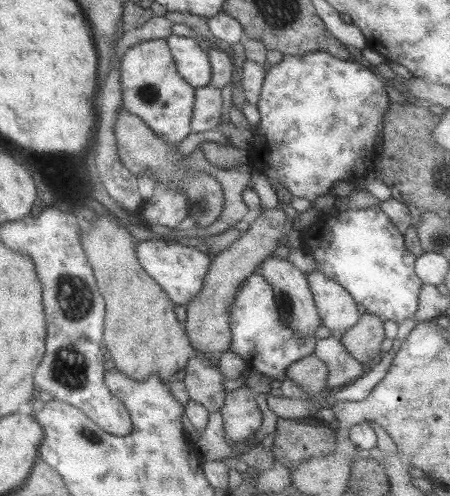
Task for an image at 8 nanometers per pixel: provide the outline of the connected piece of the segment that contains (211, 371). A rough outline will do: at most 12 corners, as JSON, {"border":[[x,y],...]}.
{"border":[[190,358],[184,382],[192,400],[218,412],[228,392],[224,374]]}

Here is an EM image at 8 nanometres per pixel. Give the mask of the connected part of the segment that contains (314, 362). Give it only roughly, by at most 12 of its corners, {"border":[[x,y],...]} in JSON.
{"border":[[315,354],[290,365],[287,376],[319,397],[328,388],[328,366]]}

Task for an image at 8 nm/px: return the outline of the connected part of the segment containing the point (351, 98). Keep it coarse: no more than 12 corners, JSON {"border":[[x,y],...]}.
{"border":[[322,50],[272,65],[270,164],[314,206],[372,170],[390,101],[376,70]]}

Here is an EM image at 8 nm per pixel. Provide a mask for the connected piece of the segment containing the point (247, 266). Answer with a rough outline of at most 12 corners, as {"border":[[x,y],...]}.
{"border":[[265,210],[211,260],[184,322],[196,351],[231,348],[230,306],[280,246],[283,210]]}

